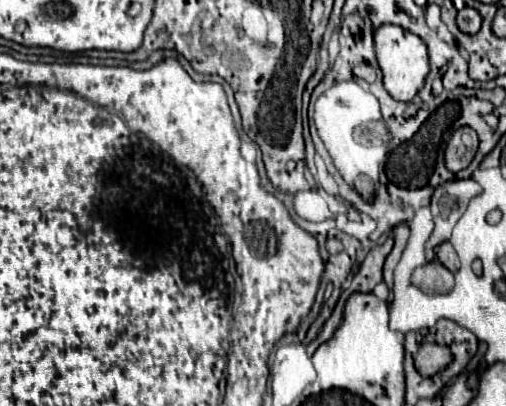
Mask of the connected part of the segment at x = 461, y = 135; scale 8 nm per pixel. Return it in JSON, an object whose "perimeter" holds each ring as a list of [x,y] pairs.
{"perimeter":[[[471,127],[457,129],[451,137],[451,141],[447,143],[447,149],[445,149],[447,169],[453,173],[465,169],[477,153],[477,145],[479,145],[477,133]]]}

